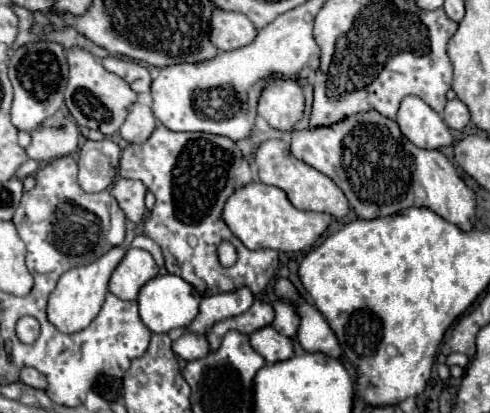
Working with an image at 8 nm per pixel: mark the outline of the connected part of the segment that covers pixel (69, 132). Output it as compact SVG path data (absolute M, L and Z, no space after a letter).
M57 112L31 132L31 144L25 148L25 154L39 164L47 164L53 158L67 156L77 150L77 140L79 126L75 120L65 112Z

